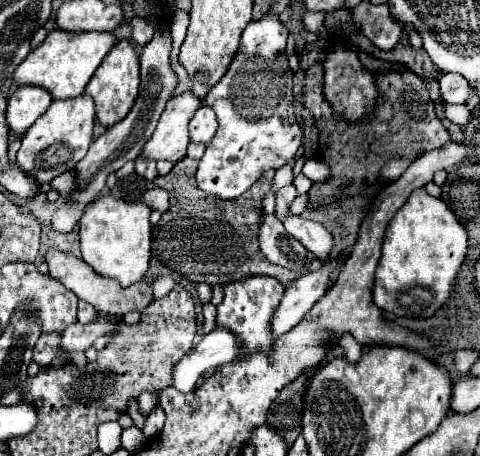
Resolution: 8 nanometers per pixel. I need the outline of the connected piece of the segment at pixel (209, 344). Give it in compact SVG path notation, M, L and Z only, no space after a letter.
M213 329L183 357L183 361L179 361L179 365L175 365L173 387L177 387L181 393L191 393L199 379L209 375L219 365L235 361L241 351L241 341L229 329Z

